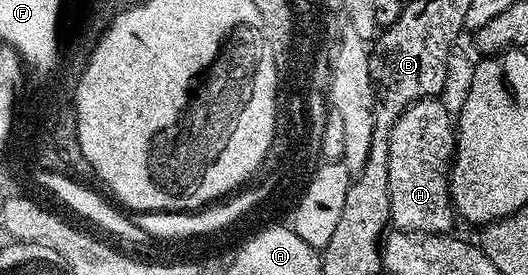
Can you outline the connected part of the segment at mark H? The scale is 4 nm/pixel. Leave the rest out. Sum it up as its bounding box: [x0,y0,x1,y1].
[389,97,455,235]

